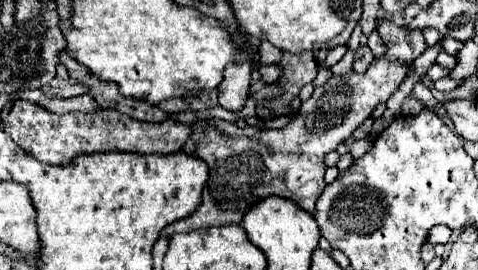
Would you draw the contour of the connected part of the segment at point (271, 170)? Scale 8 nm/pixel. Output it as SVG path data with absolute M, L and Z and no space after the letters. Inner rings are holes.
M381 20L377 24L377 32L381 36L381 40L387 44L387 54L383 58L375 58L373 66L369 66L369 70L365 74L343 74L343 76L331 76L323 86L315 88L313 96L309 100L303 102L299 114L291 116L291 122L285 128L279 130L259 130L253 136L229 136L225 132L221 132L219 128L215 128L209 120L205 120L205 126L201 130L201 140L197 144L197 154L207 160L209 164L209 182L207 188L211 192L211 198L215 200L217 208L221 210L245 210L249 208L257 198L265 198L265 196L283 196L283 198L291 198L295 200L303 210L311 212L315 210L315 202L319 198L319 194L323 192L325 184L325 154L335 150L339 142L347 140L375 110L375 106L379 102L387 102L387 98L399 88L399 84L405 80L407 76L407 62L413 62L419 54L425 52L427 44L425 38L421 36L419 30L407 32L405 28L397 26L391 20Z

